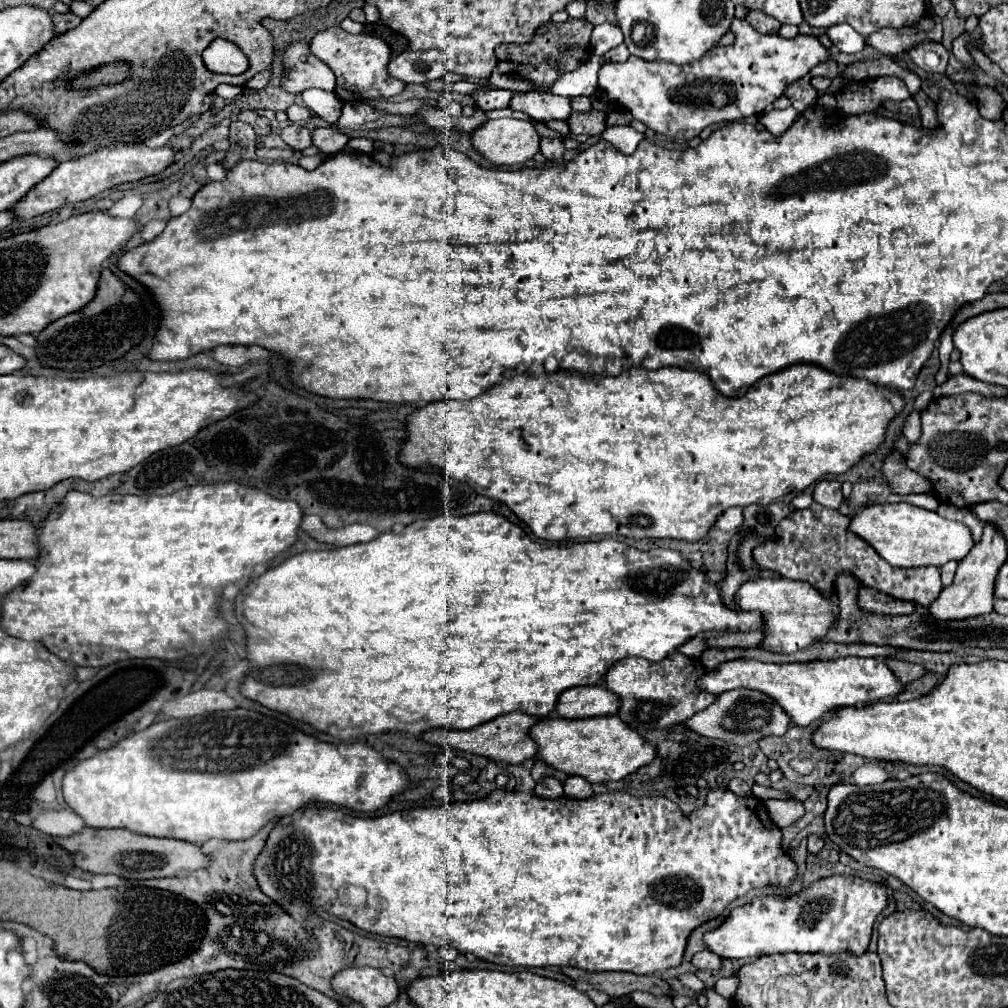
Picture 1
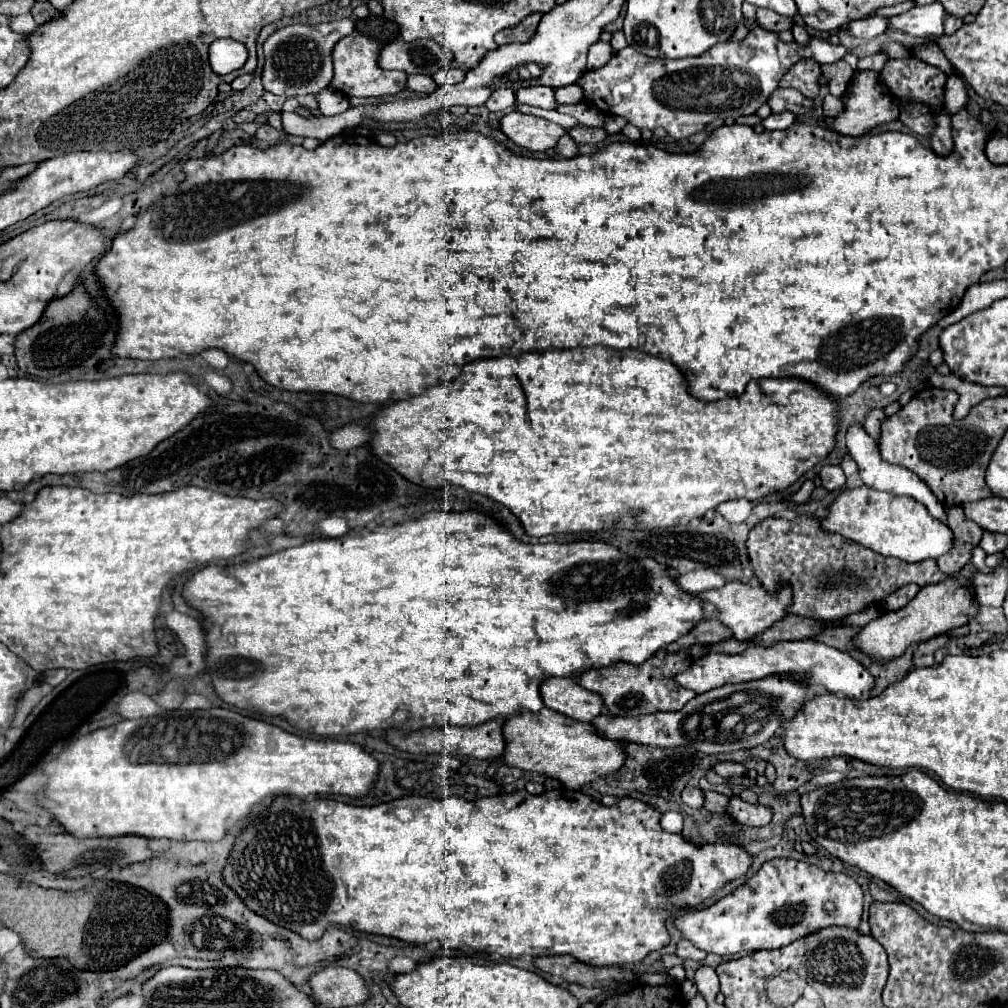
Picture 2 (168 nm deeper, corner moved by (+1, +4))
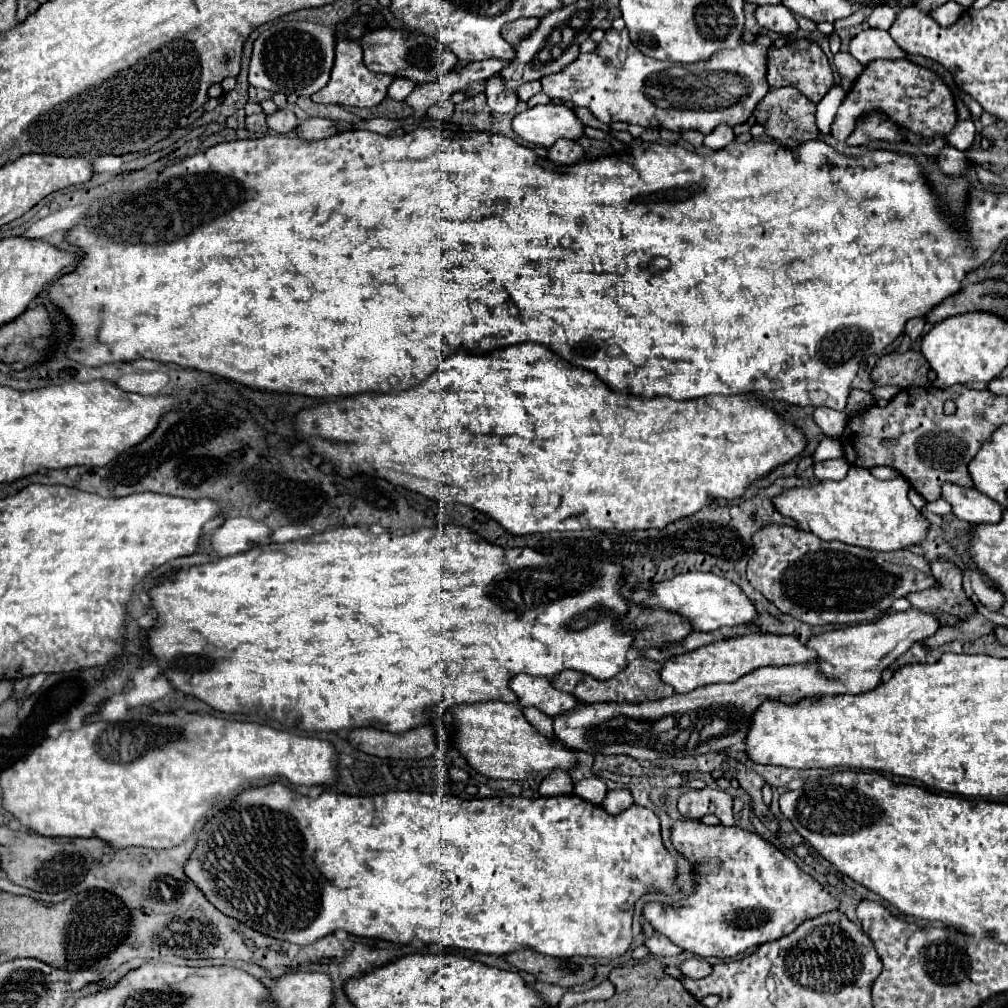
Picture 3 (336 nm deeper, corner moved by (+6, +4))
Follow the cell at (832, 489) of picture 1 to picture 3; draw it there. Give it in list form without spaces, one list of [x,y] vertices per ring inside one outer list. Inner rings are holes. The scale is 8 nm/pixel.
[[[845,458],[837,460],[825,460],[815,464],[815,478],[817,480],[841,480],[849,470],[849,464]]]

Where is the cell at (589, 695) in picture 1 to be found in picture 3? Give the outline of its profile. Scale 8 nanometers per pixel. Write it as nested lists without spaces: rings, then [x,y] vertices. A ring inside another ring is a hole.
[[[519,674],[511,680],[511,690],[521,696],[521,706],[537,706],[547,716],[555,718],[559,714],[567,714],[579,706],[579,700],[553,688],[549,678],[535,678],[529,674]]]

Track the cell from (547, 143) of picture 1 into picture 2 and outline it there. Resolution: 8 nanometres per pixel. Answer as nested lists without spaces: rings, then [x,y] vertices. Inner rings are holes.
[[[566,134],[566,136],[562,136],[562,138],[558,140],[556,152],[558,152],[562,158],[574,158],[574,156],[578,154],[578,144]]]

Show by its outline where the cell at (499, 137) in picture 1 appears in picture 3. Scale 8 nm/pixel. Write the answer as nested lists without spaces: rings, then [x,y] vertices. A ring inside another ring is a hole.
[[[547,104],[519,112],[513,118],[513,132],[525,142],[549,148],[559,138],[581,138],[583,124],[567,104]]]

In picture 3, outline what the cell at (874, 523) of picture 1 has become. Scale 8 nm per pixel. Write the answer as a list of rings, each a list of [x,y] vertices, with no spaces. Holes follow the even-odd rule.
[[[851,466],[839,482],[827,480],[809,488],[791,488],[773,502],[785,516],[807,524],[821,540],[839,540],[879,552],[899,552],[923,542],[929,532],[929,520],[911,504],[907,492],[909,482],[903,476],[877,480],[869,470]]]

